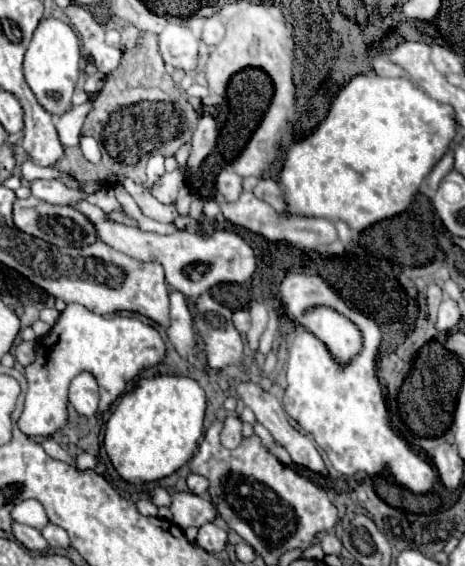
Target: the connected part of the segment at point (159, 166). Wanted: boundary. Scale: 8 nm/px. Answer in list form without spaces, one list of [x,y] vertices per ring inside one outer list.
[[[152,155],[148,161],[148,171],[146,171],[148,179],[146,179],[146,187],[152,189],[152,185],[164,175],[164,157],[162,155]]]

